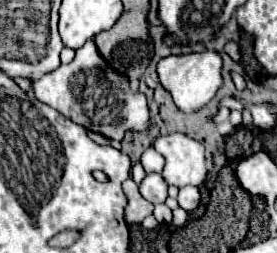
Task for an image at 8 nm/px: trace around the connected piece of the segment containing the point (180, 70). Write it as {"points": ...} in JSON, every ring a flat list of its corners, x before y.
{"points":[[216,52,190,54,190,56,168,56,168,58,160,60,158,76,160,76,160,82,164,84,164,88,172,94,176,106,184,112,194,112,200,106,208,104,214,98,216,90,220,88,220,84,222,84,220,66,222,66,222,58]]}

